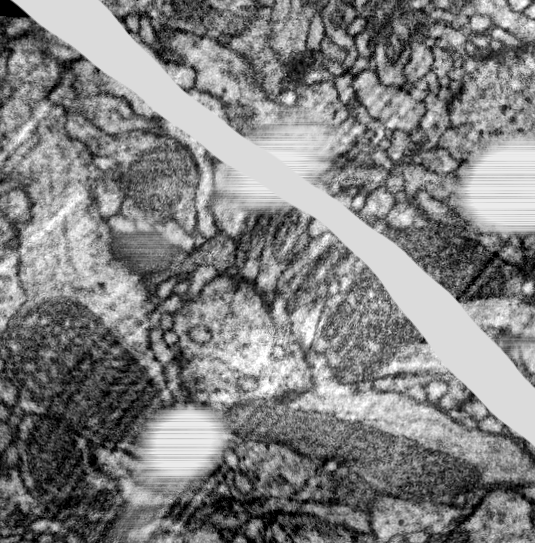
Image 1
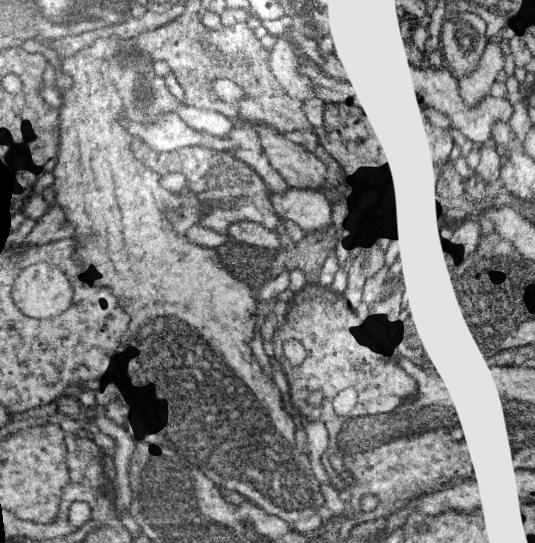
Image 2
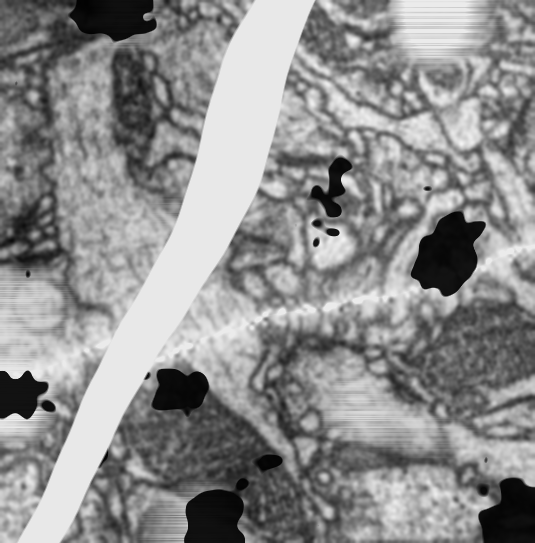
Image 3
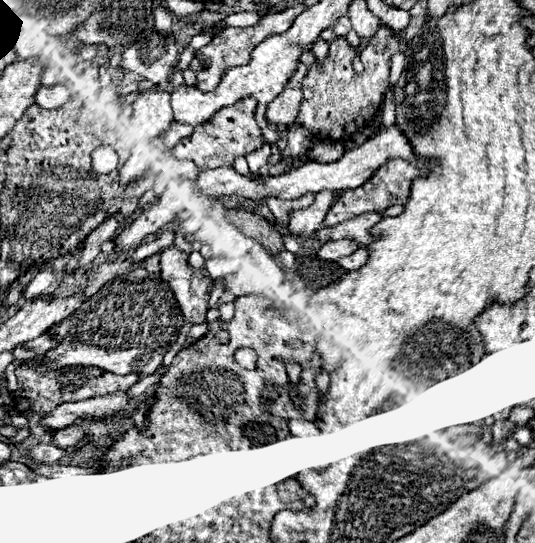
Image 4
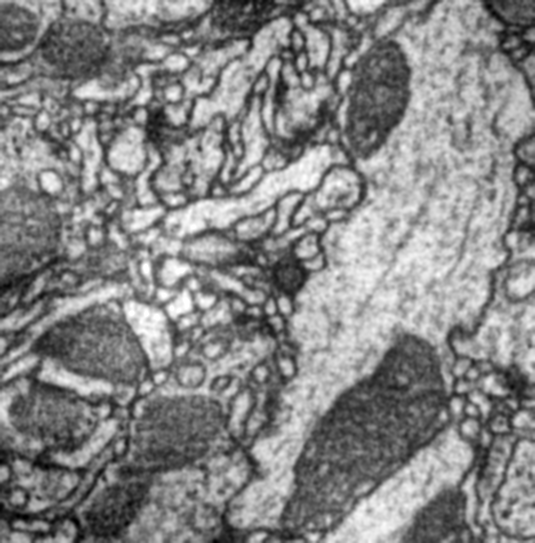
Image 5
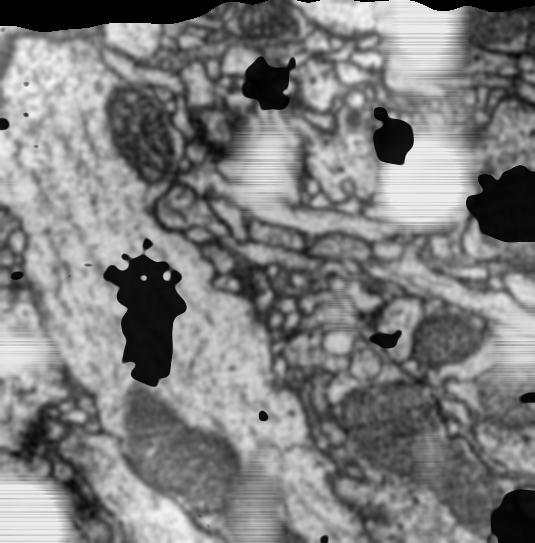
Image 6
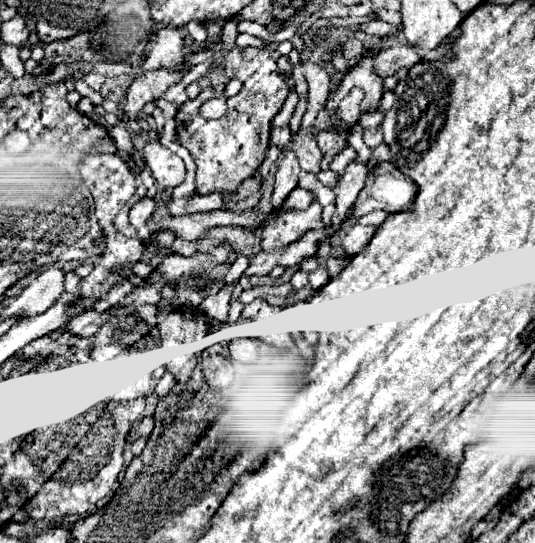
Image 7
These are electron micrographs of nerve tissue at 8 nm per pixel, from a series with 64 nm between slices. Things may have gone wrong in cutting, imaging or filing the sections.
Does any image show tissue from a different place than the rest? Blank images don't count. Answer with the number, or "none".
none

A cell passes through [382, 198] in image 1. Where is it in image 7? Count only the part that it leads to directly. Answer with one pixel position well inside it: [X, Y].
[181, 333]

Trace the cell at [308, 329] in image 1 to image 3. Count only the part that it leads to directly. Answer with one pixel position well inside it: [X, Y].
[378, 366]

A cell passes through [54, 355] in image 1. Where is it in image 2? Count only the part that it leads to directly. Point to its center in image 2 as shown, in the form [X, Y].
[225, 414]

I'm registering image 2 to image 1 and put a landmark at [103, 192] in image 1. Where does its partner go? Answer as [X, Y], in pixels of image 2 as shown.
[169, 208]

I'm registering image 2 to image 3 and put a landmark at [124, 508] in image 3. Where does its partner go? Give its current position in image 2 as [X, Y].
[123, 465]

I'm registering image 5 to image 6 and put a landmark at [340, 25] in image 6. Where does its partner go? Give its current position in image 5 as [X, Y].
[179, 17]

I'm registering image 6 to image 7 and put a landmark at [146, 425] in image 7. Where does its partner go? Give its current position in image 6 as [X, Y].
[441, 402]

